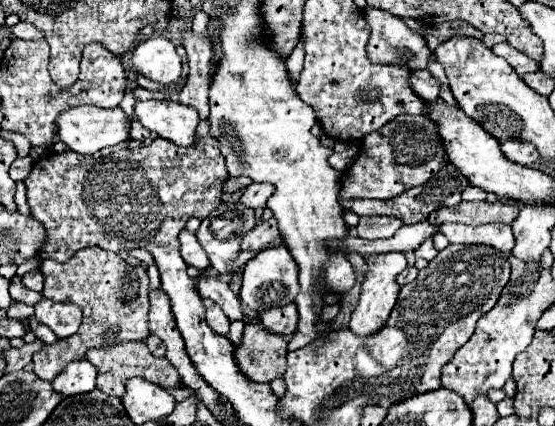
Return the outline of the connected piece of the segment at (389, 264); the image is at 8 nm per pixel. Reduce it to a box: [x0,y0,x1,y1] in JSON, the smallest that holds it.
[349,253,407,335]

